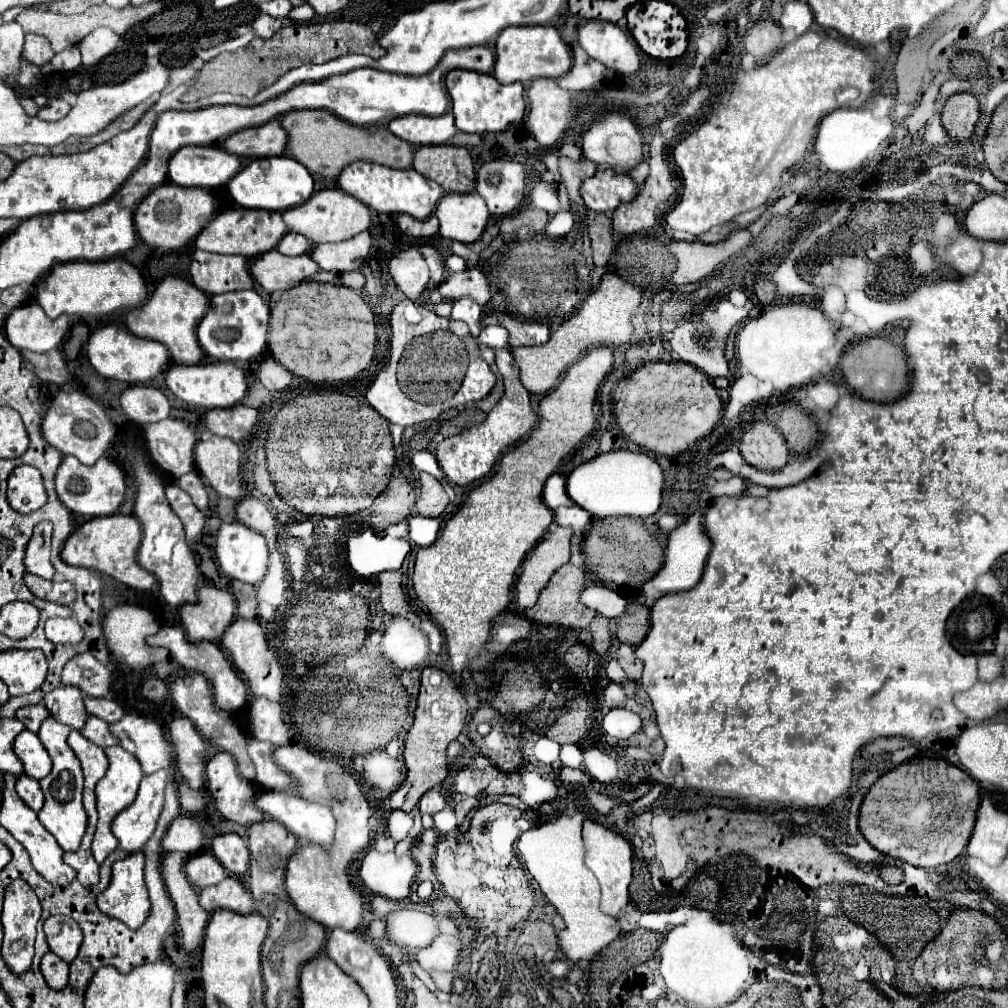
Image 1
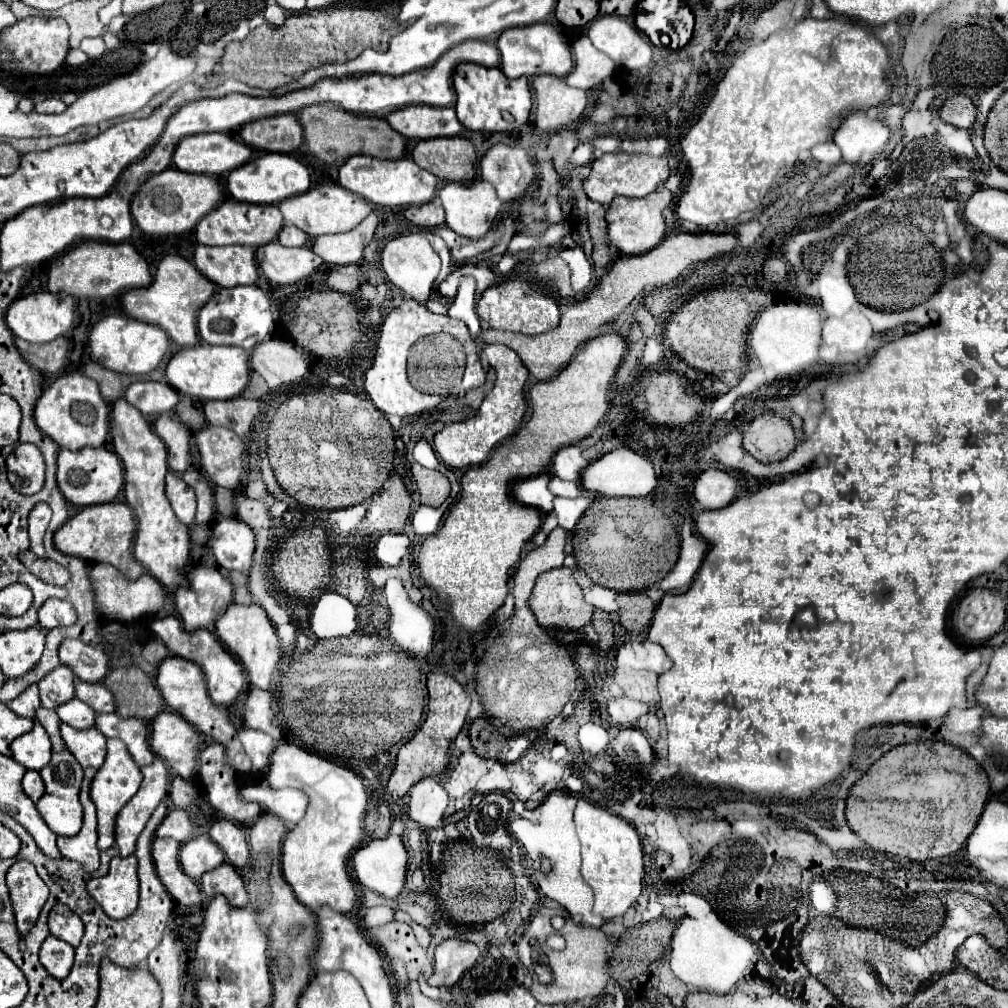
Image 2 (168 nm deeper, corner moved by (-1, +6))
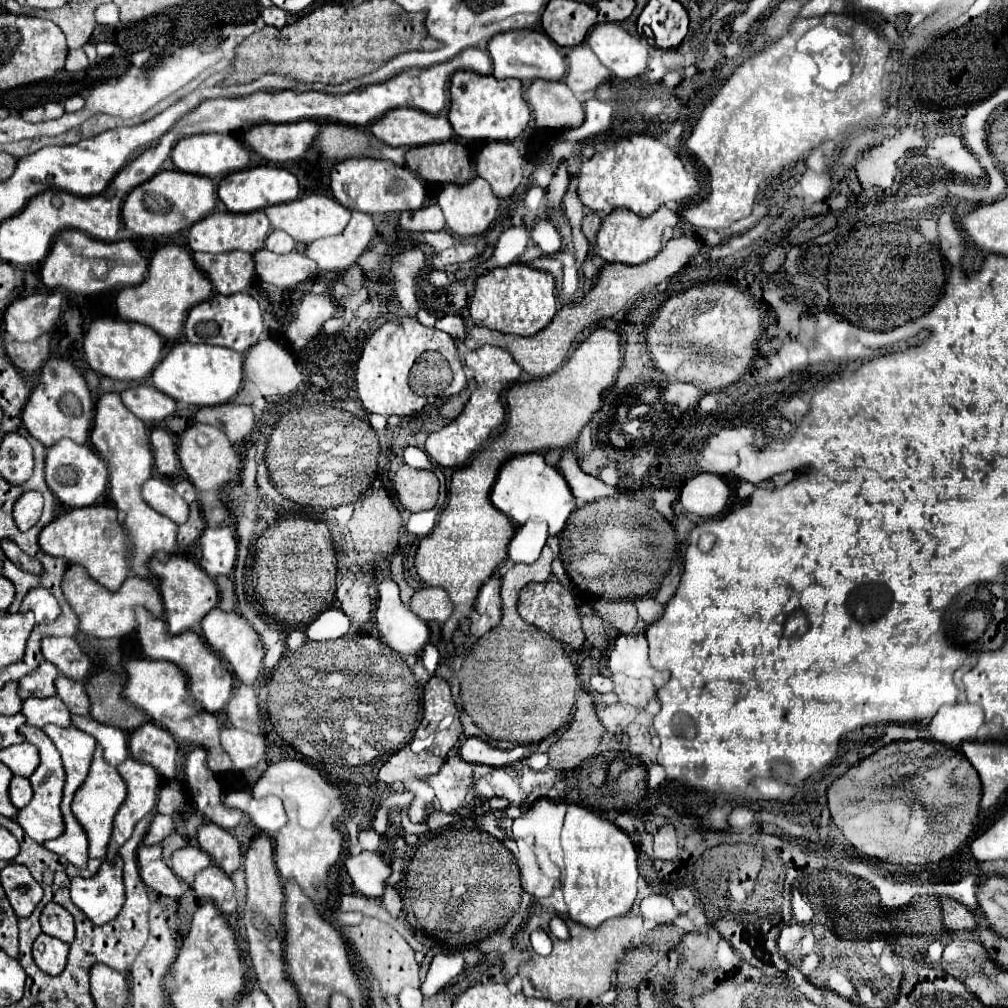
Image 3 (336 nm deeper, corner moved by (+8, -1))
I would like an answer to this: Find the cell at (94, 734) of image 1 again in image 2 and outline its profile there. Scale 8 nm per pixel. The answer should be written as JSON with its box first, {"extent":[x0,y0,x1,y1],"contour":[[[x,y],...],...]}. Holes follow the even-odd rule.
{"extent":[56,698,96,730],"contour":[[[78,698],[66,702],[66,706],[62,704],[62,708],[58,708],[56,712],[58,712],[60,720],[70,724],[72,728],[86,730],[86,728],[96,726],[96,712],[88,704],[82,704]]]}

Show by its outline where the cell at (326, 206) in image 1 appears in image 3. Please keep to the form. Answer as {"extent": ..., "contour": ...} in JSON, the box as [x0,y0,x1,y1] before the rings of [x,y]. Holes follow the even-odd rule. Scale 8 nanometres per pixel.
{"extent":[265,193,351,245],"contour":[[[315,193],[307,195],[307,197],[301,197],[301,199],[295,199],[295,201],[289,201],[289,203],[273,205],[273,207],[265,209],[265,213],[267,213],[273,229],[281,229],[281,231],[289,233],[295,241],[305,243],[305,245],[309,245],[315,239],[341,233],[351,219],[351,211],[347,207],[343,207],[341,203],[337,203],[331,197],[315,195]]]}

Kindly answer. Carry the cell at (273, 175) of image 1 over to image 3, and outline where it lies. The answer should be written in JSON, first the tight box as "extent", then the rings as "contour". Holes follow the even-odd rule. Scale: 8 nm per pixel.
{"extent":[217,165,299,213],"contour":[[[259,165],[259,167],[251,167],[251,169],[243,169],[243,171],[235,171],[235,173],[225,175],[219,183],[217,193],[219,193],[219,199],[225,203],[227,211],[249,213],[249,211],[265,209],[269,205],[293,201],[299,193],[299,183],[297,183],[295,175],[291,175],[287,169],[271,167],[271,165]]]}

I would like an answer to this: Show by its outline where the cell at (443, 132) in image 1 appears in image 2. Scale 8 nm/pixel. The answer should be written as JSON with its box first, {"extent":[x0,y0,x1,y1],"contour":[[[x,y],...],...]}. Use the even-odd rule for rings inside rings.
{"extent":[388,106,462,140],"contour":[[[406,106],[388,114],[388,124],[406,138],[428,140],[440,136],[458,136],[462,124],[456,118],[452,106],[432,108],[432,106]]]}

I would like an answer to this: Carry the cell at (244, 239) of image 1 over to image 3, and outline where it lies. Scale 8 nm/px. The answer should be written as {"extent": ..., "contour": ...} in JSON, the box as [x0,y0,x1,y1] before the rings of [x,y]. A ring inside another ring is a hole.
{"extent":[189,211,269,253],"contour":[[[263,211],[253,213],[211,213],[205,219],[197,221],[189,231],[189,247],[193,251],[205,251],[205,253],[225,253],[225,251],[249,251],[257,253],[263,249],[263,243],[269,235],[269,219]]]}

